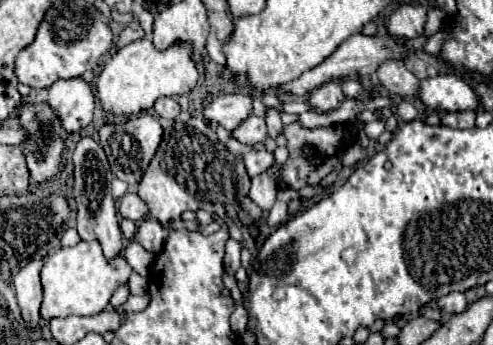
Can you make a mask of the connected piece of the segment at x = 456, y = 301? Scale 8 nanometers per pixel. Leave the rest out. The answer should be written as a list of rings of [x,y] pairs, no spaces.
[[[452,292],[452,294],[444,296],[444,298],[440,298],[436,304],[438,304],[438,308],[442,310],[444,316],[452,316],[452,314],[464,312],[468,308],[468,302],[466,302],[464,294],[460,294],[460,292]]]

